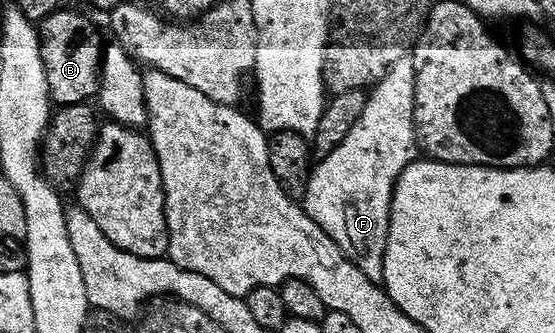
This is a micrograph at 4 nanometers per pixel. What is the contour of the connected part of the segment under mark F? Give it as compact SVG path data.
M406 57L394 65L387 77L383 77L376 87L368 92L363 109L363 117L355 121L347 141L339 145L330 155L324 156L314 166L309 177L309 188L303 200L305 212L317 222L319 229L339 245L339 249L357 268L371 277L371 281L384 284L385 254L391 225L391 205L393 190L397 188L399 177L414 162L418 154L417 126L415 125L415 65Z

